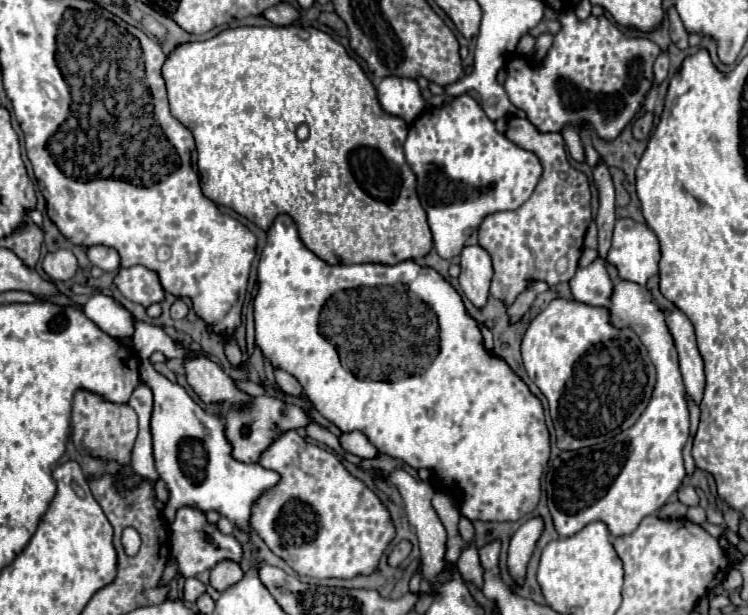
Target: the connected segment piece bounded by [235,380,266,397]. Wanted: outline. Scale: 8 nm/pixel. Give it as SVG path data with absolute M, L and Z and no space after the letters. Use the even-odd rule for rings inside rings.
M250 380L235 383L240 390L243 390L245 393L253 397L264 395L266 393L265 389L262 386Z

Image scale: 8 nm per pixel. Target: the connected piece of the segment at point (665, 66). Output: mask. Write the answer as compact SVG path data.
M663 52L659 54L659 58L655 60L655 66L653 66L653 86L659 86L665 78L667 78L667 70L669 70L669 56Z

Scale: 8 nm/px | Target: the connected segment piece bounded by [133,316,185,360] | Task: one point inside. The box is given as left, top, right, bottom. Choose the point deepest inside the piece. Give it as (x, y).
(147, 338)

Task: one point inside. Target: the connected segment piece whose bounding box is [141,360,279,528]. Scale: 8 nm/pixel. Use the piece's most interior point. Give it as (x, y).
(192, 455)

